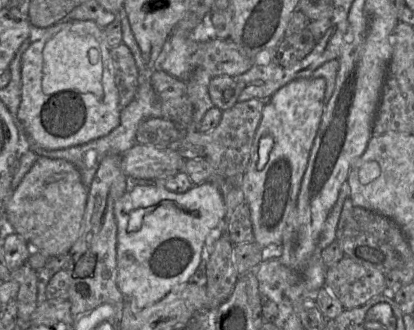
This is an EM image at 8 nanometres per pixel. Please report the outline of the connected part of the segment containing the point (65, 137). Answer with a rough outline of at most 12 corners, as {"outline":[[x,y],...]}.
{"outline":[[94,21],[22,55],[18,117],[37,146],[106,136],[121,109]]}

